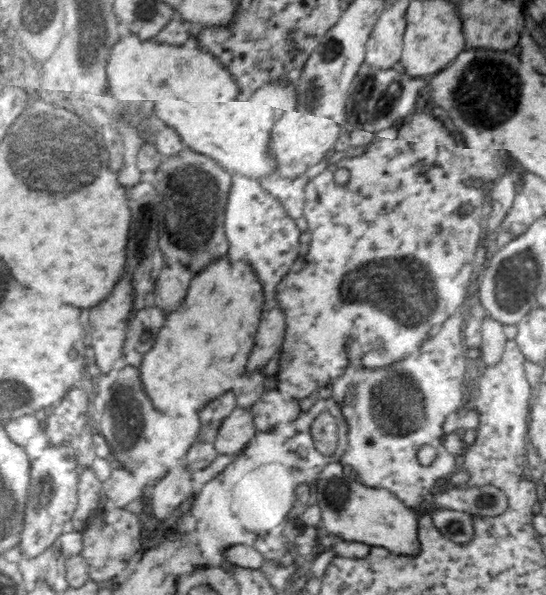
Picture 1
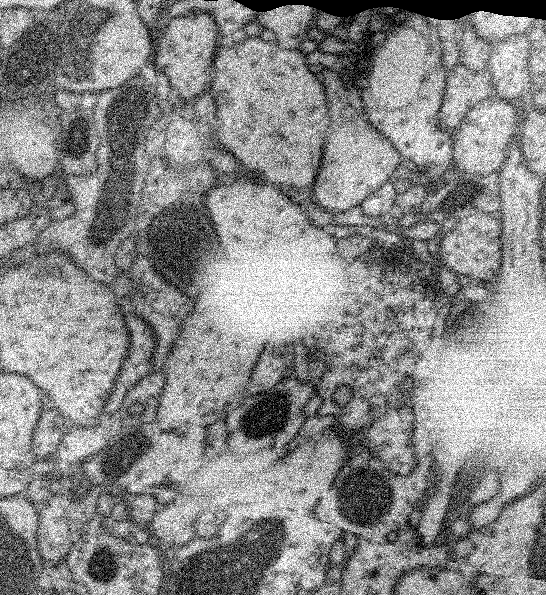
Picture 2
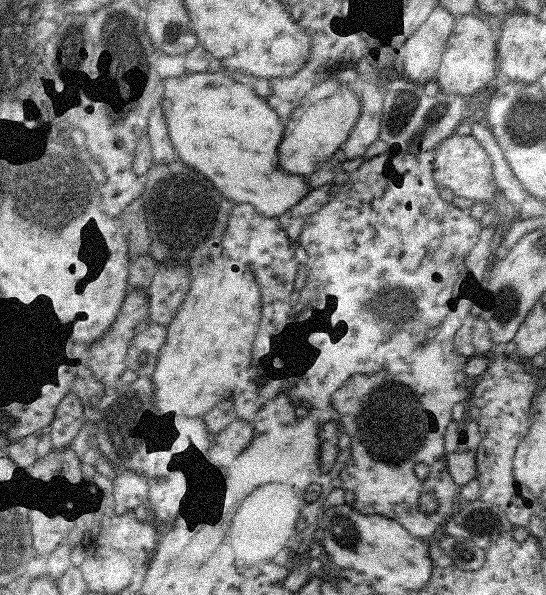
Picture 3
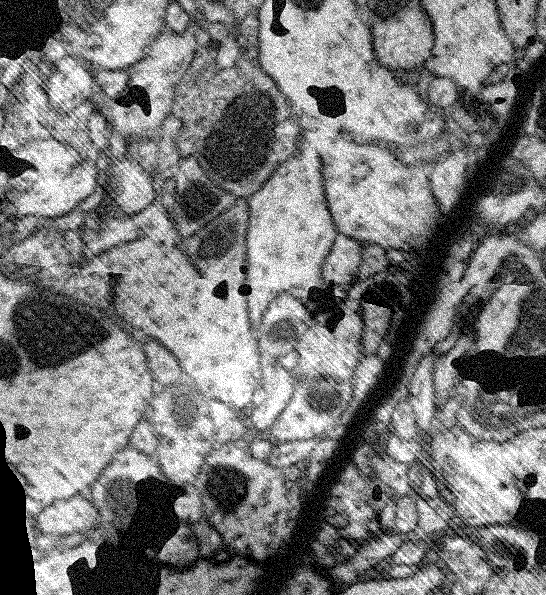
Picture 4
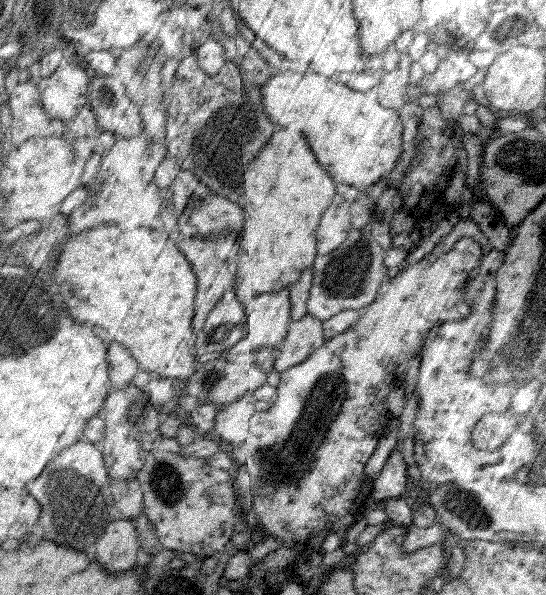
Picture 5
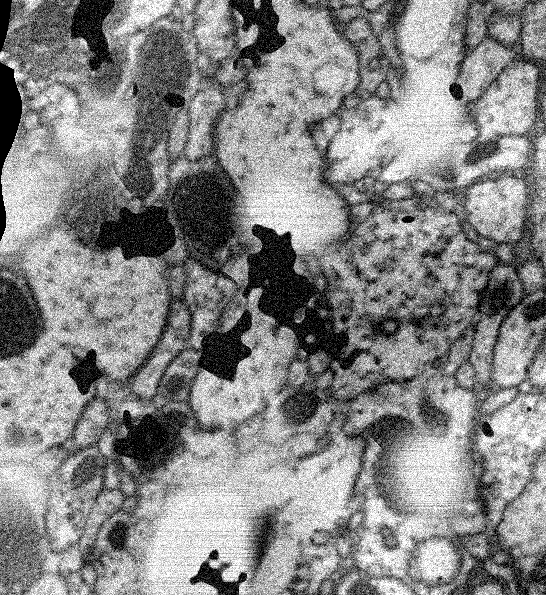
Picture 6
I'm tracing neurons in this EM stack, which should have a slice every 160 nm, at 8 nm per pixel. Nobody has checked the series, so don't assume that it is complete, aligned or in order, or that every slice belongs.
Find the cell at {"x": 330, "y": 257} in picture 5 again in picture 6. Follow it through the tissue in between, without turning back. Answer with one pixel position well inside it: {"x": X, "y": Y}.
{"x": 294, "y": 411}

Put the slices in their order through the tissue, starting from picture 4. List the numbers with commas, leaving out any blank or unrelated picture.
4, 5, 2, 6, 3, 1

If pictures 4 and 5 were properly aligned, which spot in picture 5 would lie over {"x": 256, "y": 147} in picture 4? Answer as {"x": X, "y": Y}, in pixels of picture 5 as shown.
{"x": 250, "y": 99}

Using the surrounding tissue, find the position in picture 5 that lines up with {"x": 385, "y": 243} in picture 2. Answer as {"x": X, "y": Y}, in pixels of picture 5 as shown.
{"x": 417, "y": 97}

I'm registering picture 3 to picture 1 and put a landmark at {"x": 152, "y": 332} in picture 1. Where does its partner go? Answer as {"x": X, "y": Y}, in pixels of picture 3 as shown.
{"x": 143, "y": 358}

